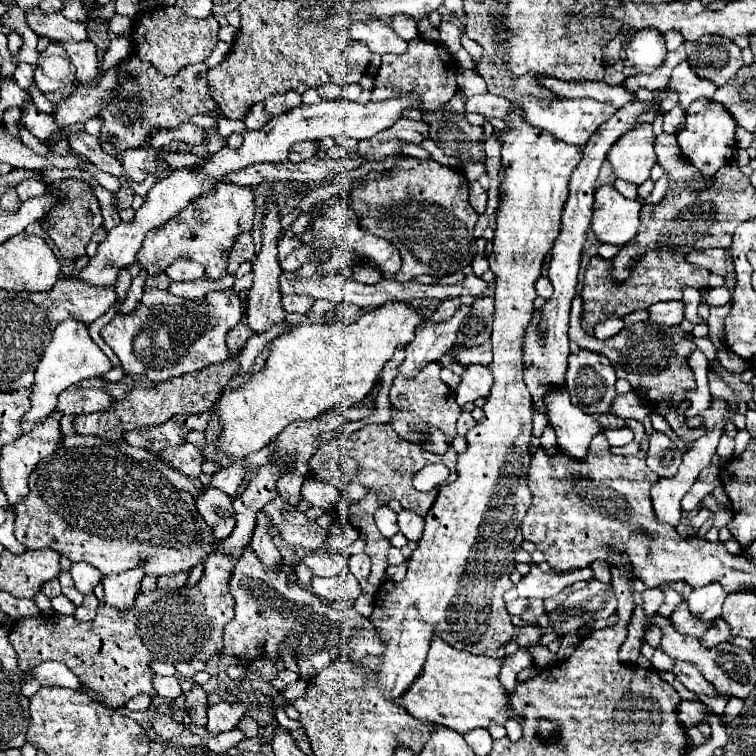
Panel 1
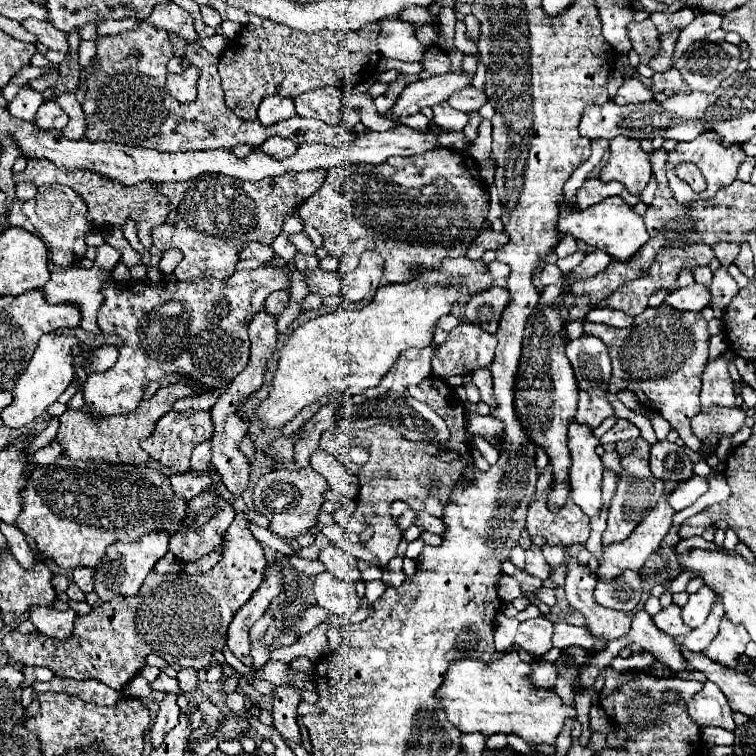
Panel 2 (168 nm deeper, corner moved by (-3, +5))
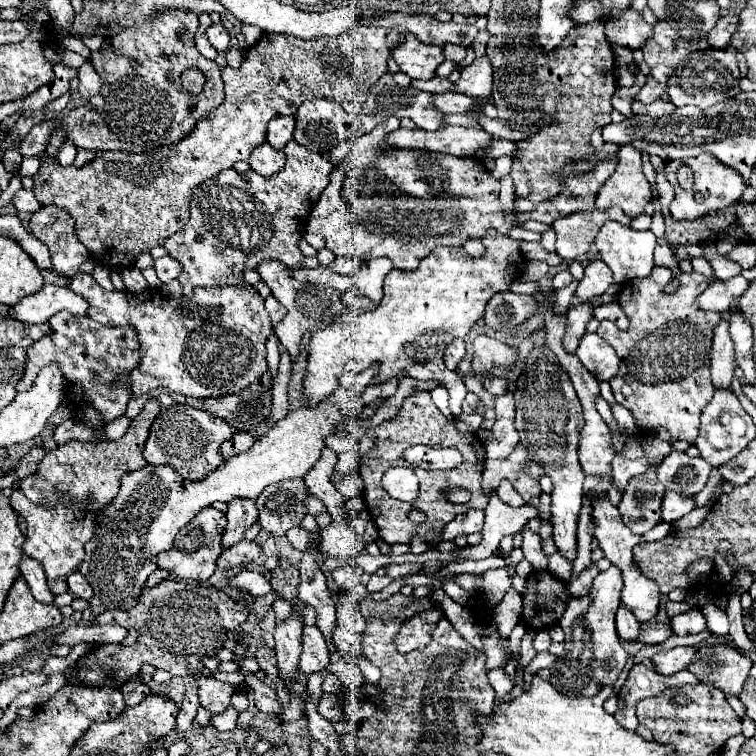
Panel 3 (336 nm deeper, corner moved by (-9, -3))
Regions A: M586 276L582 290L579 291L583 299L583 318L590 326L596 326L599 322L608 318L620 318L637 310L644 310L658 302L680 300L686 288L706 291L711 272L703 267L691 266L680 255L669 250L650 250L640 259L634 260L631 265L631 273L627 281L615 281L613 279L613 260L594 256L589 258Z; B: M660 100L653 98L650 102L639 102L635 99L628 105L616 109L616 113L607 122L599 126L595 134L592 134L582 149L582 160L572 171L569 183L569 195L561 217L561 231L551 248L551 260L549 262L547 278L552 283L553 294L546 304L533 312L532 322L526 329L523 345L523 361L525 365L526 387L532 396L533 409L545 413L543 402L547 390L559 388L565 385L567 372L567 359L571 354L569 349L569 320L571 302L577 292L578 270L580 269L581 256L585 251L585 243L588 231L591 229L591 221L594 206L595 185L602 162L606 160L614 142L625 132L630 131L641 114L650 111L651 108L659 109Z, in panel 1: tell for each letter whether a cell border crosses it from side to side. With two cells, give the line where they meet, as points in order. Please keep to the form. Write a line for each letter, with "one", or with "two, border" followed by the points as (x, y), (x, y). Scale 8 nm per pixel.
A: one
B: one

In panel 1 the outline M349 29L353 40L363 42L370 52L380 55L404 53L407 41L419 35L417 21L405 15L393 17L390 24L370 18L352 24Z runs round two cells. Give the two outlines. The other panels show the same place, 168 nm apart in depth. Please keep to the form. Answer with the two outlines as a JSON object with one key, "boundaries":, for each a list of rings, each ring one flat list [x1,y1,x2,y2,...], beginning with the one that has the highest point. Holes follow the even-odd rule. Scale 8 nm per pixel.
{"boundaries":[[[397,15,392,18,389,26,398,36,404,38,404,40,412,40,419,35,417,29,417,21,405,15]],[[378,18,358,21,356,24,352,24,349,29,353,40,366,44,372,53,402,54,407,50,407,40,398,36,388,23]]]}

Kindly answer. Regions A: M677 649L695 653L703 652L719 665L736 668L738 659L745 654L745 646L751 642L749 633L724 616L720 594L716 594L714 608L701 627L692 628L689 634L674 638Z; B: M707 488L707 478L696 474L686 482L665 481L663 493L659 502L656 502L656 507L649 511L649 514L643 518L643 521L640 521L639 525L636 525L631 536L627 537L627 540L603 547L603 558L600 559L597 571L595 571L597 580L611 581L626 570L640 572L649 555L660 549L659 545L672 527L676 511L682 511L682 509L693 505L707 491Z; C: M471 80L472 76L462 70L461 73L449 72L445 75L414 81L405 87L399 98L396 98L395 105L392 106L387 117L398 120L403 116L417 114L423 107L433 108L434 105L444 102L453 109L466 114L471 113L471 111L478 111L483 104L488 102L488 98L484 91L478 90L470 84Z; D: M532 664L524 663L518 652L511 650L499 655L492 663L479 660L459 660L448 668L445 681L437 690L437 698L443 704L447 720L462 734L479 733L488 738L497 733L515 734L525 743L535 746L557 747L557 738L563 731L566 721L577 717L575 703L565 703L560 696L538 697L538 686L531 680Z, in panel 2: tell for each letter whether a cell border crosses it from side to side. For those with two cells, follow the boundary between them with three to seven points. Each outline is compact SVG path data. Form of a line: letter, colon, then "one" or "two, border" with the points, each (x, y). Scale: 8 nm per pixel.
A: two, border (724, 616), (720, 620), (716, 635), (701, 651)
B: two, border (678, 482), (667, 498), (668, 504), (675, 511)
C: two, border (470, 84), (453, 92), (446, 101)
D: one

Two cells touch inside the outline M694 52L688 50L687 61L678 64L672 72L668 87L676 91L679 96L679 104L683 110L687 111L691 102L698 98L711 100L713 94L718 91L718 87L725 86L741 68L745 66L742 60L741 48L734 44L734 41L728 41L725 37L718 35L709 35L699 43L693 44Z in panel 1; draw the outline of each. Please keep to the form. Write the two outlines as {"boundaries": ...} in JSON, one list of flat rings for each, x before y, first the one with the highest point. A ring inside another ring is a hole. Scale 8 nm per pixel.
{"boundaries":[[[709,35,699,43,693,44,694,52,688,50,687,61,693,73,718,87,725,86,741,68,741,48,725,37]],[[688,61,681,62,674,68,668,87,678,93,678,102,685,111,691,102,697,101,698,98,711,100,713,94,718,91,718,86,713,85,712,81,693,73]]]}

